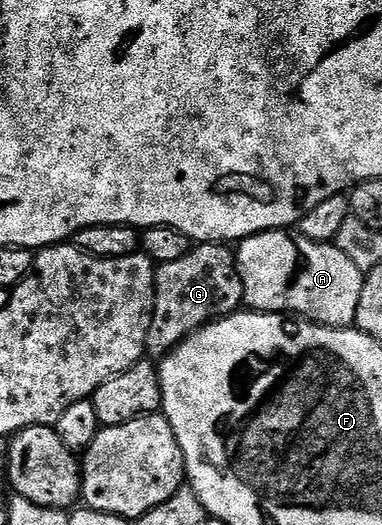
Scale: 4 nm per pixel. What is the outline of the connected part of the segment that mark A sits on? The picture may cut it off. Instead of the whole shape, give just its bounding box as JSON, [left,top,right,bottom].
[235,230,365,328]

